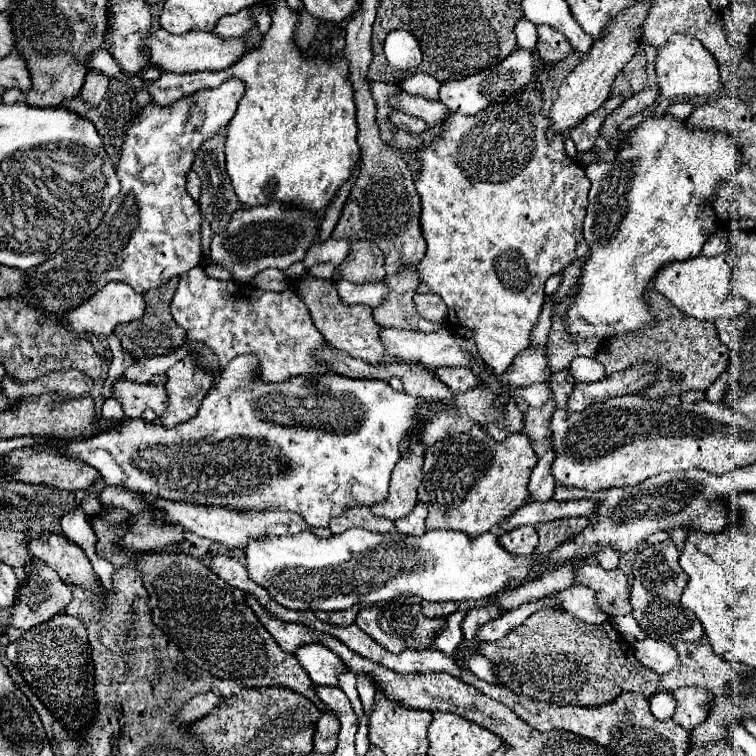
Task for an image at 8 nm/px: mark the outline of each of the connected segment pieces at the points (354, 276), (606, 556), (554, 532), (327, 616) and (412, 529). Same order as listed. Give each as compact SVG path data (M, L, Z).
M353 240L351 254L339 268L343 272L343 278L355 284L379 282L385 278L383 254L373 242L367 240Z
M605 548L597 558L599 558L599 566L601 566L601 568L605 568L605 570L617 570L619 556L617 556L617 552L615 552L615 550Z
M561 518L561 520L537 524L535 526L537 534L539 534L537 552L541 556L547 556L551 550L555 550L565 540L577 536L581 532L581 528L585 528L587 524L589 524L587 518Z
M351 606L349 610L341 610L341 612L315 612L315 616L335 626L349 626L355 622L357 612L359 612L359 606Z
M417 502L417 506L413 508L411 514L407 514L395 522L395 528L401 534L423 536L425 534L425 518L427 518L427 508L425 508L425 504Z

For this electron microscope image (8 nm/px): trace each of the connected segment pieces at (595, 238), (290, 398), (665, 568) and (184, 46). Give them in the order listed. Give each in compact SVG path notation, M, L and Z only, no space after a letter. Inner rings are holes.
M649 114L627 134L625 144L617 150L613 162L597 162L585 168L585 174L591 180L591 192L583 234L585 242L591 246L591 258L585 260L575 300L565 316L567 328L577 340L591 336L607 340L621 332L635 332L653 320L649 306L643 300L645 288L663 264L699 256L705 240L717 232L717 216L711 202L721 182L731 180L737 174L737 168L741 166L739 154L741 148L735 136L691 130L675 116Z
M247 354L247 356L237 356L233 358L221 372L219 372L219 380L215 382L215 386L211 388L211 392L205 396L199 412L187 420L187 422L181 422L173 428L167 428L163 424L151 424L151 422L145 422L143 418L125 418L119 426L113 426L113 428L107 428L91 438L85 438L85 440L73 440L73 442L67 442L63 444L65 452L69 456L77 456L81 460L85 460L87 464L91 464L105 480L105 484L117 484L117 486L125 486L125 488L131 488L131 490L137 490L137 492L143 492L143 494L153 494L153 496L161 496L165 500L177 500L177 502L189 502L189 504L209 504L209 506L225 506L225 508L235 508L235 510L283 510L283 512L297 512L305 518L305 522L313 528L325 528L329 526L329 520L333 516L339 516L343 510L347 508L353 508L353 506L373 506L377 502L383 502L387 498L387 490L389 490L389 478L391 478L391 472L393 472L393 466L397 464L399 460L399 444L401 440L405 438L407 432L411 430L417 430L417 434L421 436L423 444L425 446L431 446L435 444L437 440L443 440L445 436L453 436L457 432L467 432L471 430L473 422L481 424L483 428L489 424L489 422L497 422L497 420L503 420L503 404L501 404L501 398L495 396L485 382L481 382L477 388L469 390L469 392L463 392L463 394L455 394L453 402L451 404L437 404L437 402L431 402L433 406L441 406L443 410L435 412L435 418L425 422L421 426L421 420L415 418L417 410L421 410L421 406L425 404L425 400L421 398L415 398L415 396L409 396L405 392L395 392L387 382L381 382L381 380L353 380L353 378L347 378L347 376L341 376L341 374L335 374L335 372L325 372L321 376L315 376L315 378L307 378L307 376L293 376L289 378L287 382L263 382L259 380L259 360L257 356L253 354Z
M671 540L641 550L633 564L633 576L635 582L631 586L631 600L629 600L633 608L631 614L637 620L637 624L647 632L649 638L673 644L673 642L697 642L705 636L697 616L687 608L683 608L679 602L681 592L687 584L687 576L679 566L679 550Z
M163 28L143 40L143 50L149 54L149 62L161 72L197 72L197 70L225 70L235 64L247 50L257 46L261 40L257 28L249 32L247 40L219 40L213 32L187 32L181 36L169 34Z

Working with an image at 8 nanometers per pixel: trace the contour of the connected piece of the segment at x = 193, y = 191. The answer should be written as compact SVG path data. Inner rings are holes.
M189 172L189 176L187 176L187 192L193 196L193 200L199 200L199 194L201 194L201 180L197 178L195 172Z

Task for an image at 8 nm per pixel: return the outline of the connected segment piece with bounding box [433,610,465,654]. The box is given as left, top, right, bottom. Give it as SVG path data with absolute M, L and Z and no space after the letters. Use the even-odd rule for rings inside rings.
M457 610L447 616L447 628L439 632L439 636L433 642L433 648L437 648L443 654L453 654L459 644L463 642L463 632L461 632L461 622L465 618L463 610Z

